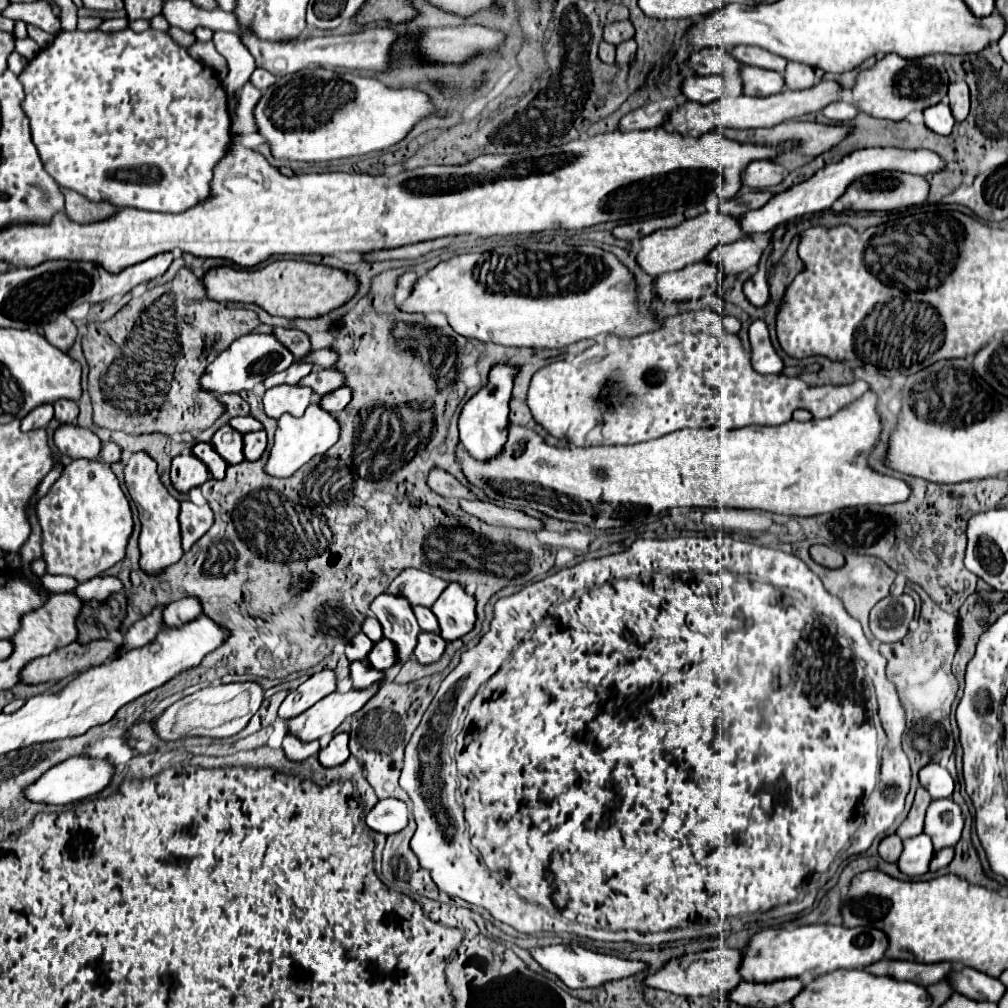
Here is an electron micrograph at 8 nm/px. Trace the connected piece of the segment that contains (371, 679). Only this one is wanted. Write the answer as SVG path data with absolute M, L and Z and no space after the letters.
M360 660L360 662L350 664L350 678L352 678L356 690L364 690L364 688L380 682L384 678L384 672L372 668L366 660Z

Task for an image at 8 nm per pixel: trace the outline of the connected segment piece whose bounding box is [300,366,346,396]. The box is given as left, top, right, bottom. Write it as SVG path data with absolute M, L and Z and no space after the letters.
M326 368L326 370L320 370L320 372L310 372L308 376L304 376L304 380L300 380L302 386L310 386L316 394L324 396L336 388L342 388L346 382L344 378L344 372L340 372L338 368Z

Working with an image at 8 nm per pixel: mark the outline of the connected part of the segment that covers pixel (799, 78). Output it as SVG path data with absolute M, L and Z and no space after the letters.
M790 62L784 72L784 80L786 80L788 90L804 90L816 84L816 74L814 74L814 68L808 64Z

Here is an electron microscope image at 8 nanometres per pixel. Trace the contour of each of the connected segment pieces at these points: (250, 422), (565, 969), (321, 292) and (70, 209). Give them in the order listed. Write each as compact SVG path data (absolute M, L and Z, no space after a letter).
M238 416L238 418L232 418L232 420L230 420L230 426L236 428L240 434L258 432L258 430L264 428L264 426L262 426L256 418L252 418L252 416Z
M548 946L548 948L536 948L530 952L534 960L548 972L556 974L568 988L598 988L602 984L622 980L628 976L636 976L648 968L646 962L638 960L627 960L618 956L608 956L608 954L598 954L592 950L586 950L582 946Z
M272 260L264 268L232 268L232 266L214 266L204 272L202 282L206 292L216 302L242 302L256 304L272 316L282 318L316 318L324 316L358 292L358 278L352 272L344 272L324 264L310 264L302 260Z
M62 188L62 194L66 196L66 214L80 224L92 224L92 222L102 222L108 220L110 216L116 214L114 204L104 204L104 202L92 202L78 192Z

